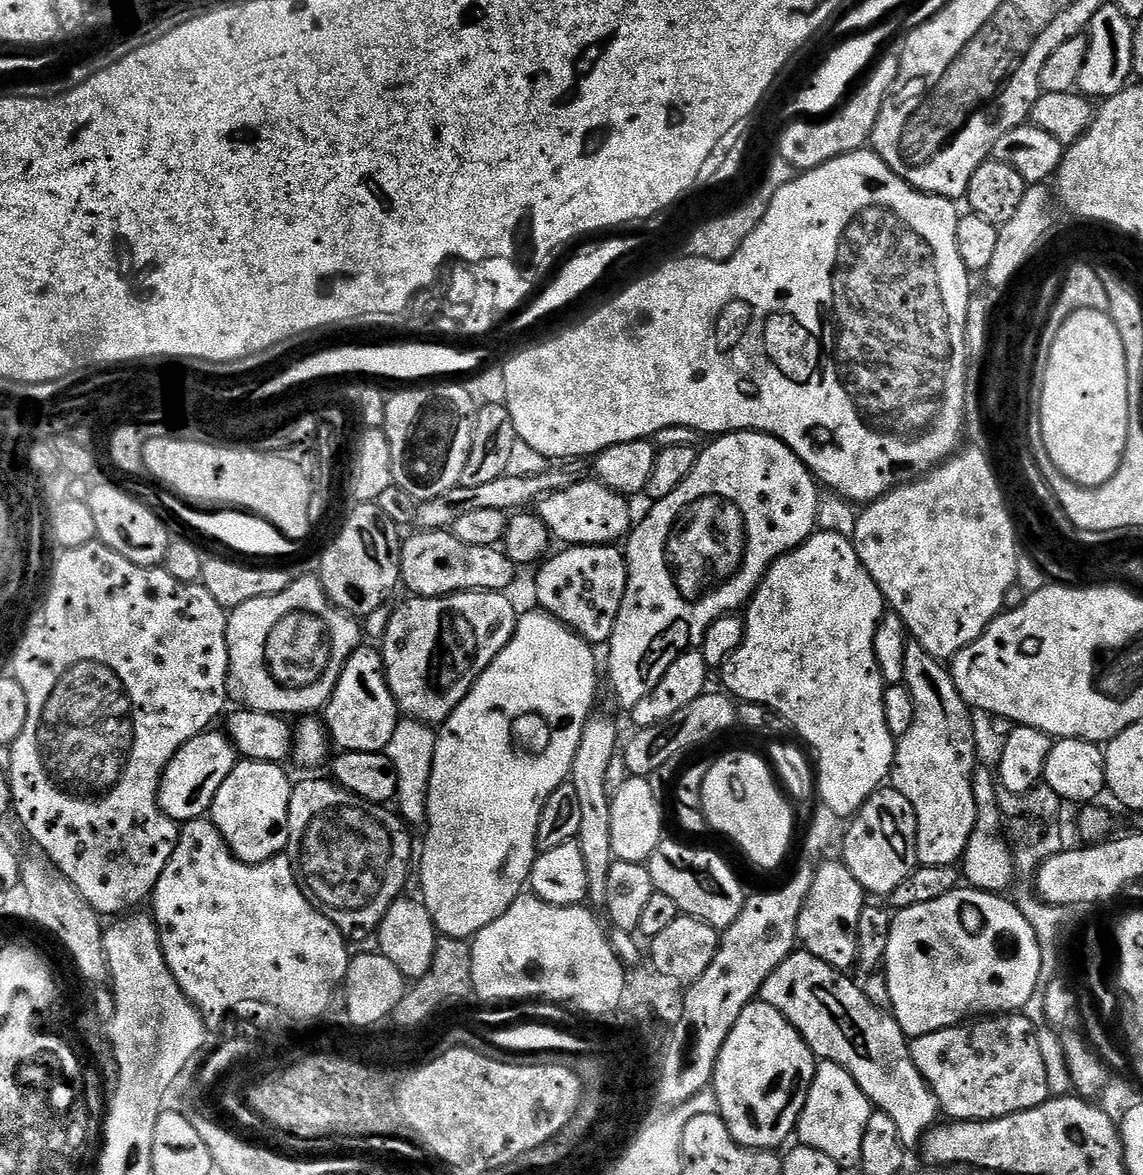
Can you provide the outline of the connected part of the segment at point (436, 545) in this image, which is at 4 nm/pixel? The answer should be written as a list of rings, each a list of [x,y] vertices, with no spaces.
[[[416,530],[412,537],[400,545],[400,578],[403,587],[409,588],[413,597],[452,596],[455,592],[504,592],[516,580],[518,565],[506,558],[503,547],[470,546],[458,542],[450,530]]]

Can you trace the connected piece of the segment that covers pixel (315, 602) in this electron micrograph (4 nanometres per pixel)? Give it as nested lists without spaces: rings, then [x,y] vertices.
[[[315,575],[304,576],[301,580],[293,579],[289,583],[288,589],[282,594],[274,594],[266,598],[254,598],[254,602],[246,602],[242,606],[231,609],[228,617],[226,642],[228,643],[228,695],[233,701],[237,700],[237,705],[253,708],[259,712],[274,712],[277,714],[304,712],[300,714],[316,714],[327,705],[328,699],[334,694],[334,690],[338,686],[338,678],[342,674],[350,654],[354,654],[354,650],[361,647],[362,624],[357,617],[348,615],[347,612],[330,602],[330,598],[324,593],[324,587],[320,585],[319,579]]]

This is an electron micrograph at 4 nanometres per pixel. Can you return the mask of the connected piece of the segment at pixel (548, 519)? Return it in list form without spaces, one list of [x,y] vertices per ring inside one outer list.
[[[585,478],[569,488],[559,488],[547,496],[539,497],[538,514],[561,545],[611,544],[623,541],[633,527],[629,497],[610,490],[595,478]]]

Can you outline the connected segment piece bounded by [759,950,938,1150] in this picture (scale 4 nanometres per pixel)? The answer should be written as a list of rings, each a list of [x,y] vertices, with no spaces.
[[[803,950],[791,952],[788,957],[776,967],[766,978],[760,988],[759,999],[763,1003],[774,1006],[795,1028],[800,1031],[801,1038],[806,1041],[817,1061],[829,1060],[854,1078],[866,1094],[873,1109],[890,1114],[898,1126],[898,1138],[903,1142],[905,1149],[919,1145],[929,1128],[938,1120],[938,1105],[936,1095],[928,1089],[928,1083],[922,1078],[918,1066],[914,1066],[914,1058],[910,1047],[909,1037],[904,1035],[898,1026],[896,1017],[891,1011],[874,1006],[866,998],[863,987],[856,984],[841,969],[831,968],[822,958],[814,958],[814,954]]]

